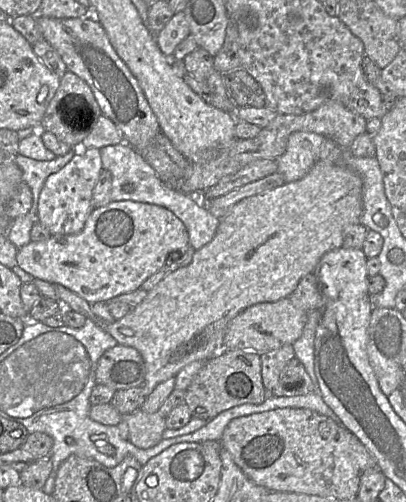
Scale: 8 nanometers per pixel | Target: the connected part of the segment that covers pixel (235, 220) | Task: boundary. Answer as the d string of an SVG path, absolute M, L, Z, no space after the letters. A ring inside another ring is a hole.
M319 160L301 179L235 203L220 219L213 239L195 250L189 265L164 277L140 304L113 323L97 317L91 310L91 304L76 293L60 284L53 285L63 308L82 314L110 334L119 345L135 348L141 354L145 364L141 387L148 396L158 384L175 378L186 365L194 361L208 361L222 350L228 324L243 310L257 303L289 297L300 279L313 273L326 252L343 246L345 228L359 223L361 214L362 179L359 174L343 162Z

